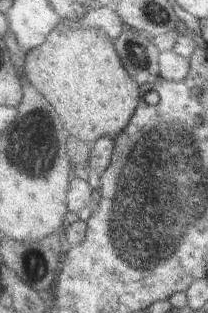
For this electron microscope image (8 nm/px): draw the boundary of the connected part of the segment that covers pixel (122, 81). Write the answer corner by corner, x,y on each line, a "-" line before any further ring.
61,25
39,49
29,53
27,75
45,97
51,97
51,93
59,95
61,101
51,103
61,111
65,127
77,135
78,142
85,139
93,141
93,145
105,135
121,135
129,127
144,97
139,83
123,65
113,39
100,27
75,29

